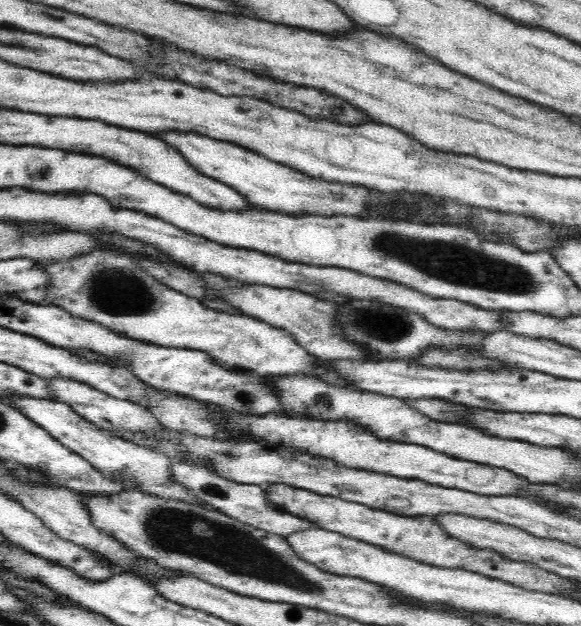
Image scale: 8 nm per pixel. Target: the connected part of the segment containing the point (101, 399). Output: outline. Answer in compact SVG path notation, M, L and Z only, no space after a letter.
M49 378L48 386L59 402L69 405L75 413L84 417L87 421L94 423L99 429L109 430L110 432L127 430L127 432L133 432L133 434L139 432L139 434L143 434L143 438L157 438L157 440L160 433L165 429L159 423L159 420L147 409L129 401L114 399L106 395L106 393L97 390L97 388L77 382L77 380Z

